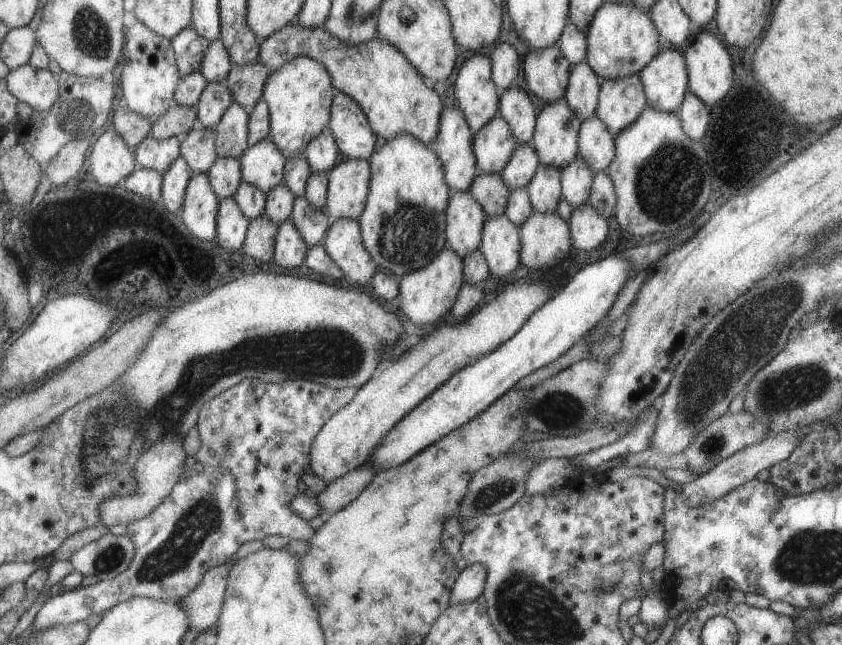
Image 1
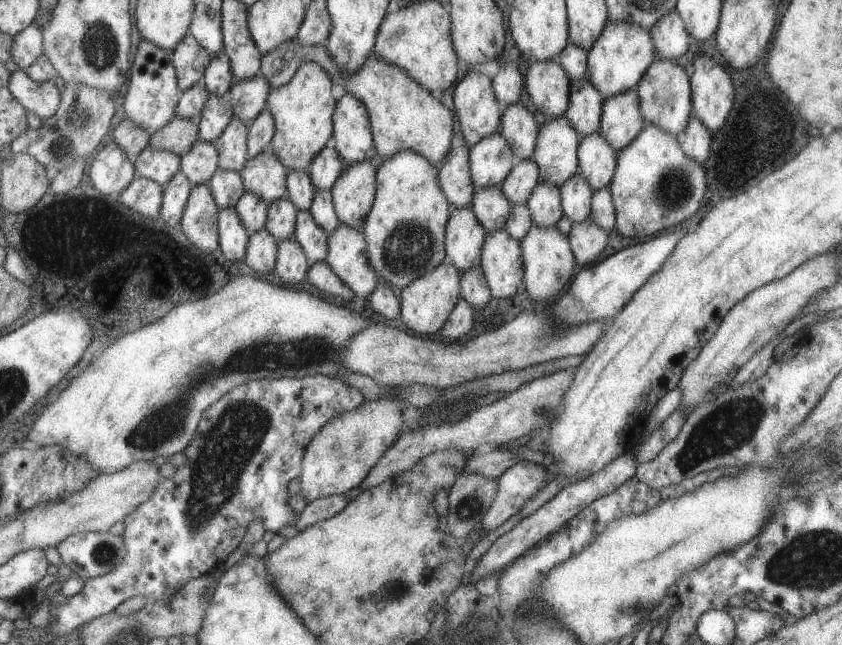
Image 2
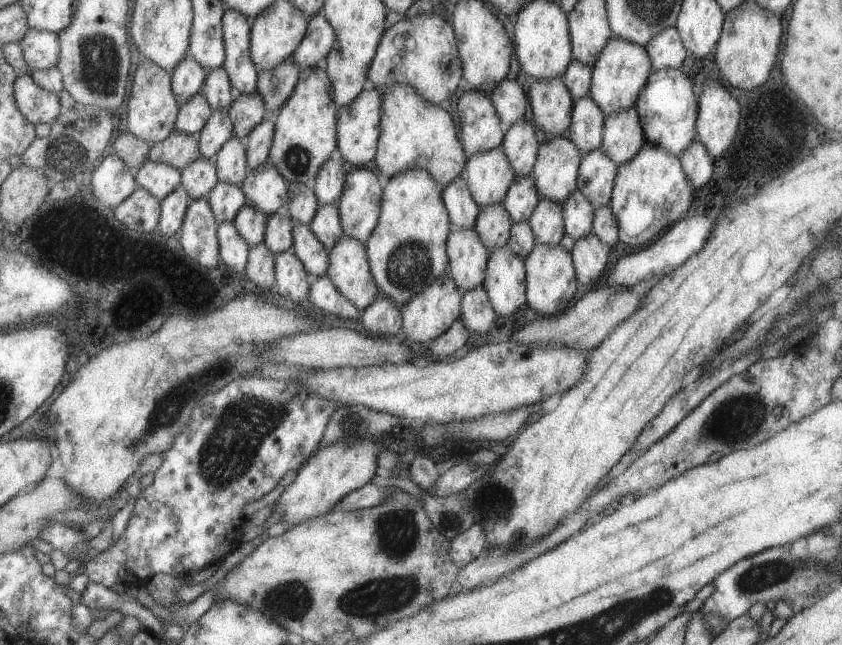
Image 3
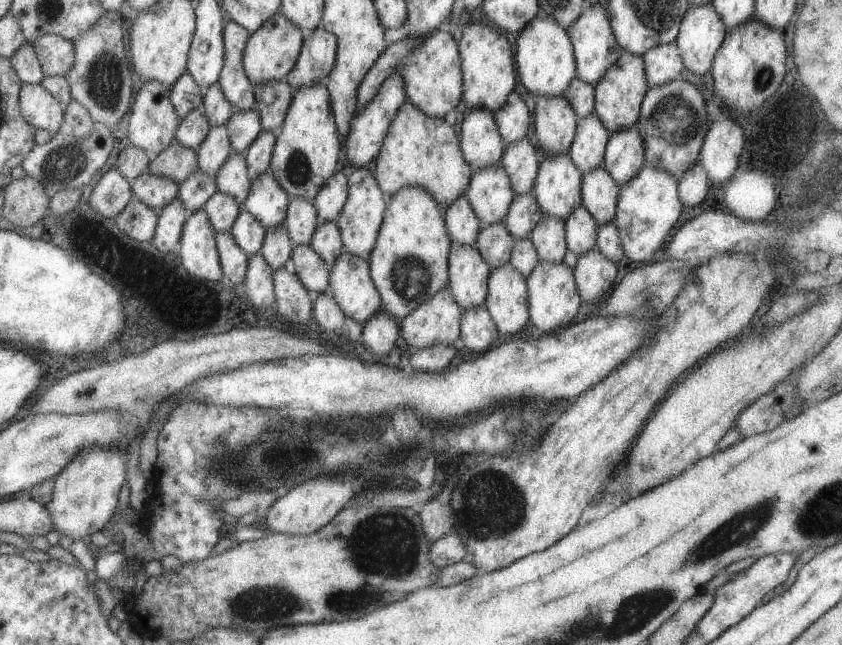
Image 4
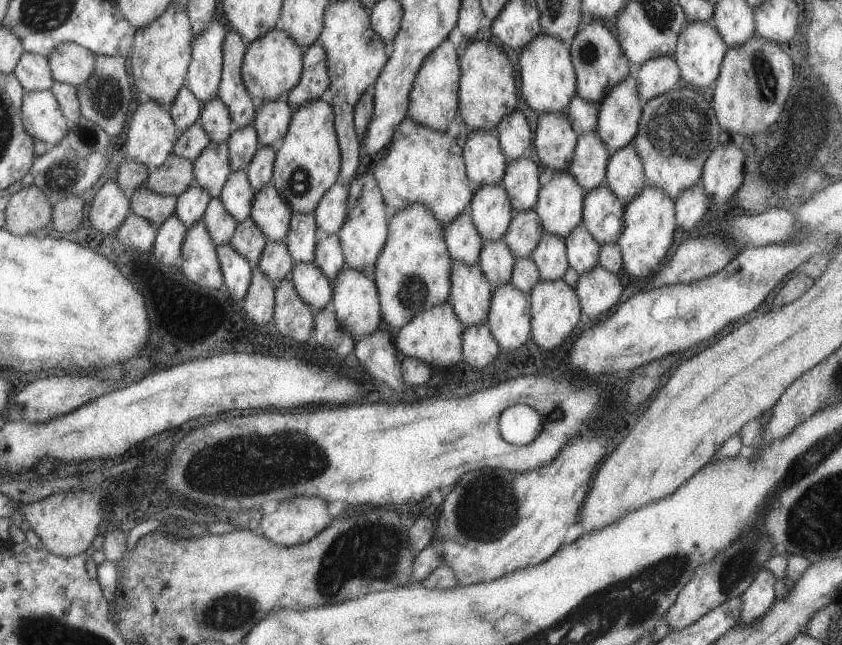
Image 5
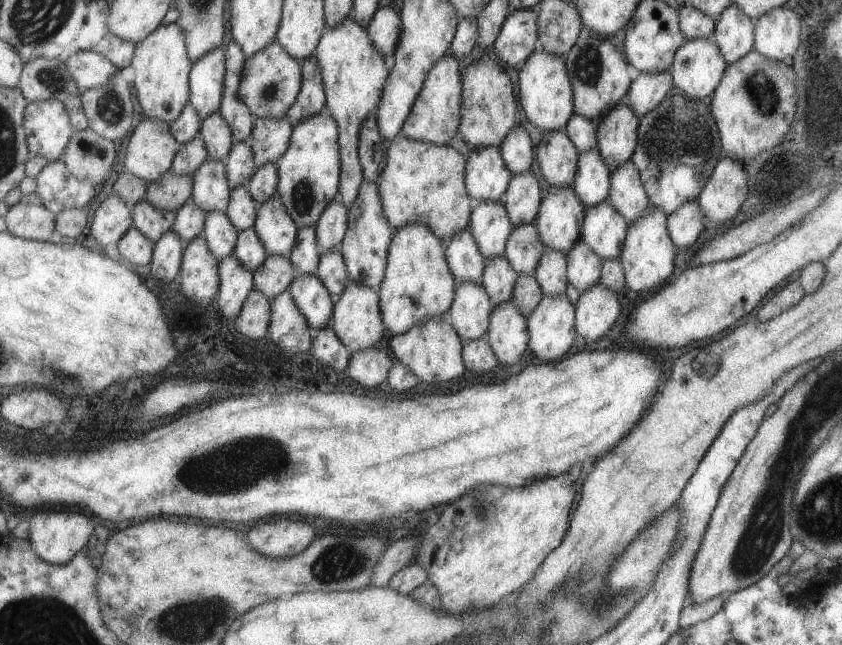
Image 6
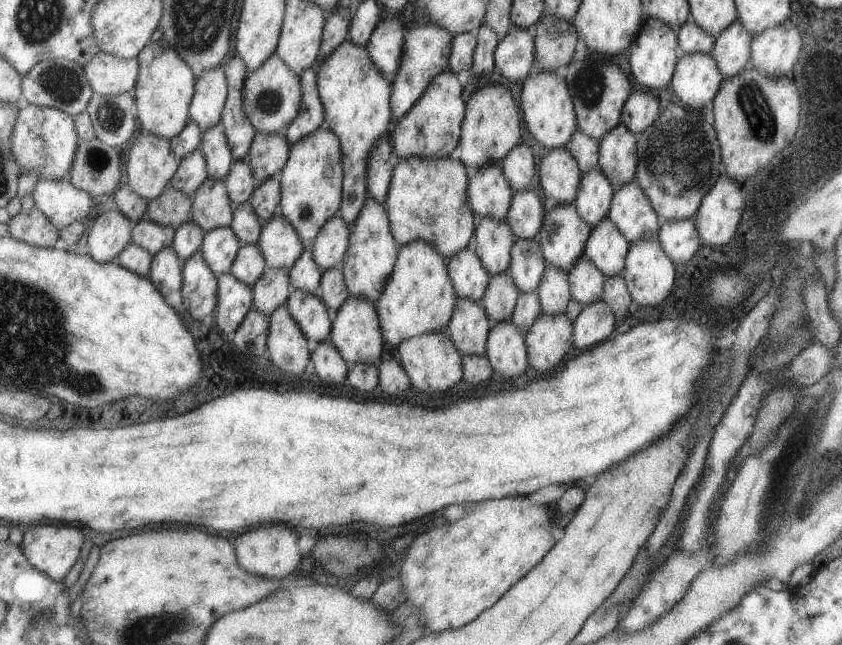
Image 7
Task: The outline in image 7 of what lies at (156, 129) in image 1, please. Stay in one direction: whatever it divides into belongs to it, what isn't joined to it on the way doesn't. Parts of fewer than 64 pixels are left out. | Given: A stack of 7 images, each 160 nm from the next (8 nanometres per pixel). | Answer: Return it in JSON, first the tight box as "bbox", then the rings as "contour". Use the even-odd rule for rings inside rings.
{"bbox":[145,186,191,230],"contour":[[[167,186],[155,198],[148,200],[146,203],[145,217],[156,223],[172,226],[175,230],[182,222],[191,220],[190,201],[191,198],[184,192],[171,186]]]}

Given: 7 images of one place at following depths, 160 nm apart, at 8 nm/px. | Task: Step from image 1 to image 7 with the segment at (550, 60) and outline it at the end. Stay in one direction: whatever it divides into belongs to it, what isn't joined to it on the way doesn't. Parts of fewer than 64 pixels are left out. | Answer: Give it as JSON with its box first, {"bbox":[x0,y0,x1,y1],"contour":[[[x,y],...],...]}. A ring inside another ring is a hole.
{"bbox":[539,147,581,204],"contour":[[[564,147],[546,151],[539,162],[539,186],[549,204],[572,204],[581,176],[575,158]]]}

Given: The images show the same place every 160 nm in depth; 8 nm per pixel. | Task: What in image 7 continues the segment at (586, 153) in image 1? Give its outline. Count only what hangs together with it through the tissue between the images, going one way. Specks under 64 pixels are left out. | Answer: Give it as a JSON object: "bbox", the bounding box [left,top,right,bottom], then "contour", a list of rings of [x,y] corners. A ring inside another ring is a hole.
{"bbox":[583,217,629,278],"contour":[[[605,217],[590,228],[583,255],[604,277],[611,278],[622,274],[629,246],[613,222]]]}

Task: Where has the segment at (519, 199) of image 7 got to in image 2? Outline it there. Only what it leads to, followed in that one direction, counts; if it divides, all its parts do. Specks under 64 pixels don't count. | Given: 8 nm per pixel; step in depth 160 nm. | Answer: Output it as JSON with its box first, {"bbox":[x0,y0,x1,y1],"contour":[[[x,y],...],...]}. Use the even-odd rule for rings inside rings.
{"bbox":[499,101,538,160],"contour":[[[519,101],[502,108],[499,132],[517,160],[531,159],[538,133],[535,118]]]}

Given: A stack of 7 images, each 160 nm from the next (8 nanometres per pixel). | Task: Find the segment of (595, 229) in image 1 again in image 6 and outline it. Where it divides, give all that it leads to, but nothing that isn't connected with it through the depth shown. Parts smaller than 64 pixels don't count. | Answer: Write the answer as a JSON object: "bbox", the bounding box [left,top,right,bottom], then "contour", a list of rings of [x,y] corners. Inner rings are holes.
{"bbox":[574,283,619,343],"contour":[[[593,283],[580,292],[574,304],[574,325],[581,343],[597,340],[603,336],[615,318],[619,316],[618,296],[604,284]]]}

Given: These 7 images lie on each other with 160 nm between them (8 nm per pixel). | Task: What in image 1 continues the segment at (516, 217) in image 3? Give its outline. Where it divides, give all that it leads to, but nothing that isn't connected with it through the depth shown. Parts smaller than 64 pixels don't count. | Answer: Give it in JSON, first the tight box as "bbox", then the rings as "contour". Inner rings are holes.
{"bbox":[499,142,539,192],"contour":[[[531,142],[517,143],[509,160],[499,173],[511,192],[514,188],[525,187],[539,164],[537,153]]]}

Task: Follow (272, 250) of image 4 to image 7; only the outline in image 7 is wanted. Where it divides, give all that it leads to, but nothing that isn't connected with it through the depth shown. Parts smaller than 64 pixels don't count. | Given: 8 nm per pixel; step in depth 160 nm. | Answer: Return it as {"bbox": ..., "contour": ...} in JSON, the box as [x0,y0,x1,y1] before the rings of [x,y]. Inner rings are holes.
{"bbox":[251,265,291,316],"contour":[[[267,265],[251,287],[252,306],[267,316],[277,305],[285,302],[291,291],[287,271]]]}

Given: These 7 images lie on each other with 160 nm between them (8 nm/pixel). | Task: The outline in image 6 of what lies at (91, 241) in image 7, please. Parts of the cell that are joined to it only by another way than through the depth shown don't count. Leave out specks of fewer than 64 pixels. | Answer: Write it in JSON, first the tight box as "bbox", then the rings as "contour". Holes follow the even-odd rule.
{"bbox":[89,192,132,248],"contour":[[[113,192],[107,194],[97,206],[89,230],[101,248],[117,242],[132,226],[130,209],[123,199]]]}

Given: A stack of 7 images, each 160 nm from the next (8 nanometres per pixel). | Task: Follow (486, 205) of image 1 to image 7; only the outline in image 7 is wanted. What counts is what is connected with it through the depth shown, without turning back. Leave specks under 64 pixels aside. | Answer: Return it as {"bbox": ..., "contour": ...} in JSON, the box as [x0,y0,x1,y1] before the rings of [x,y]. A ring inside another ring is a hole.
{"bbox":[479,271,518,324],"contour":[[[506,271],[490,275],[479,302],[491,324],[510,320],[518,293],[518,288]]]}

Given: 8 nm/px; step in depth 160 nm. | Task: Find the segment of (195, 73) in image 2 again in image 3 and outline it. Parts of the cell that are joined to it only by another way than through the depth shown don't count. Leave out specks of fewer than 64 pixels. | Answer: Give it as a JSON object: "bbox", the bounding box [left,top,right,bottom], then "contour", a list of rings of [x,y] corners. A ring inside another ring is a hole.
{"bbox":[171,56,208,106],"contour":[[[191,56],[183,57],[171,71],[171,90],[178,106],[191,98],[191,95],[200,92],[203,81],[208,75],[208,72]]]}

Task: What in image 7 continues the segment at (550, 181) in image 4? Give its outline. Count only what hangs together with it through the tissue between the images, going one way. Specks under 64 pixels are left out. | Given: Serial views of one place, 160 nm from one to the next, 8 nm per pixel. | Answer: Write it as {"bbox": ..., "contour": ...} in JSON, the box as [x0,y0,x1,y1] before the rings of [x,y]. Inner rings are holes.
{"bbox":[537,204,590,272],"contour":[[[551,204],[543,216],[537,240],[543,260],[563,272],[583,257],[590,226],[579,216],[572,204]]]}

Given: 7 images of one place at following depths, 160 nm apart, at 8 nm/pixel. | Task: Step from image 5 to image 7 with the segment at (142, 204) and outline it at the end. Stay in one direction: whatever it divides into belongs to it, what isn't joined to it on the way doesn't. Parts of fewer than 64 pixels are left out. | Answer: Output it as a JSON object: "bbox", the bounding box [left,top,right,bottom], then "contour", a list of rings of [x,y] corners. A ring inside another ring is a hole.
{"bbox":[131,217,174,256],"contour":[[[141,217],[131,227],[131,243],[148,250],[152,256],[164,246],[171,245],[174,237],[174,228],[162,225],[147,217]]]}

